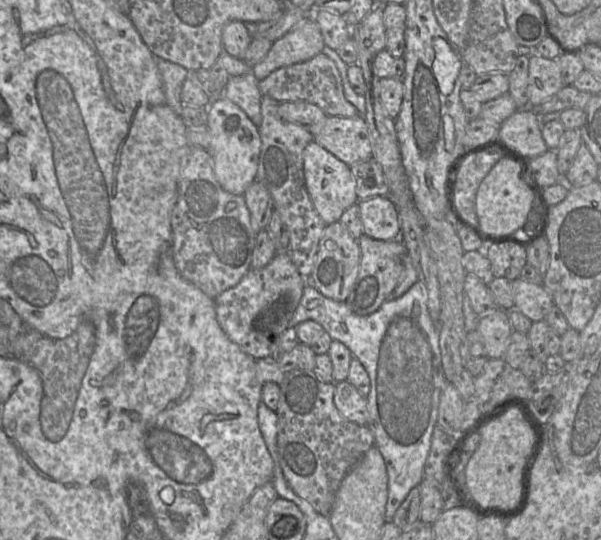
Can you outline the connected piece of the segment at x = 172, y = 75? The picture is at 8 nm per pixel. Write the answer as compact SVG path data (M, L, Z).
M156 58L158 70L161 75L165 98L171 109L180 116L183 103L181 101L182 85L191 73L184 67Z

